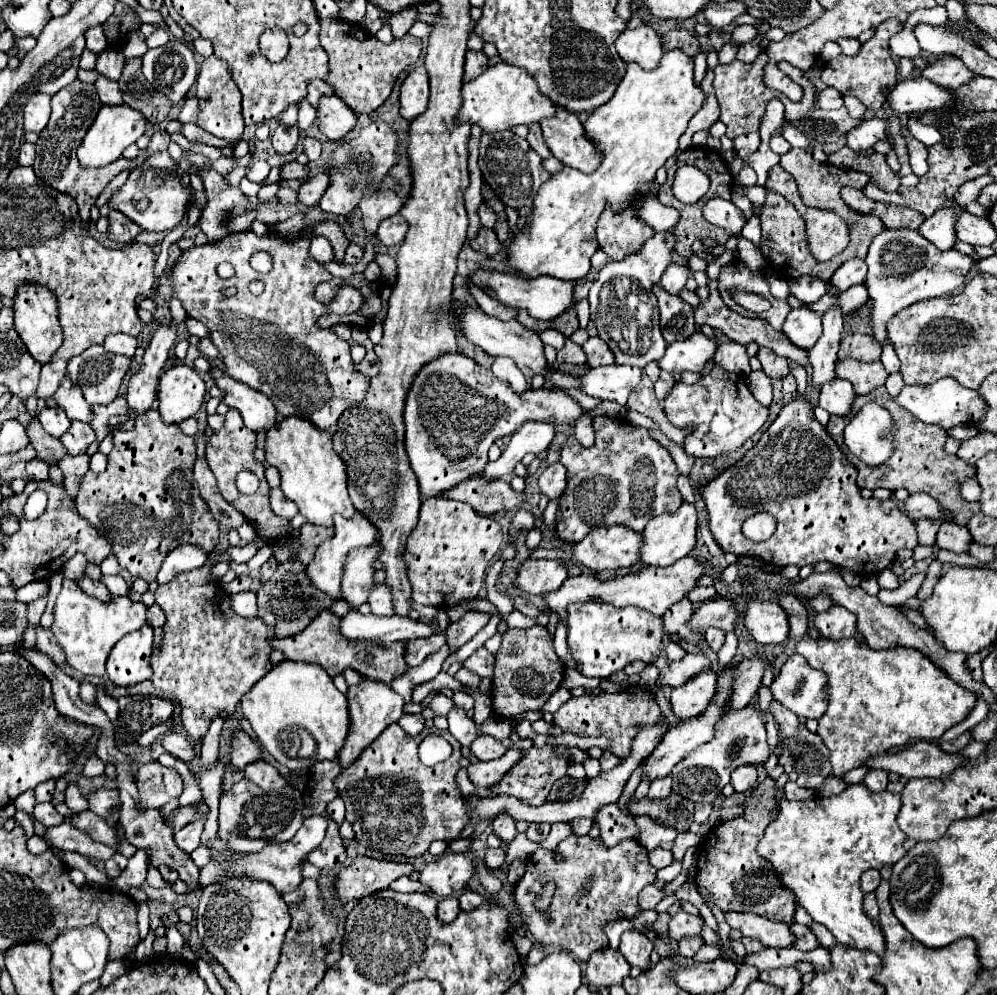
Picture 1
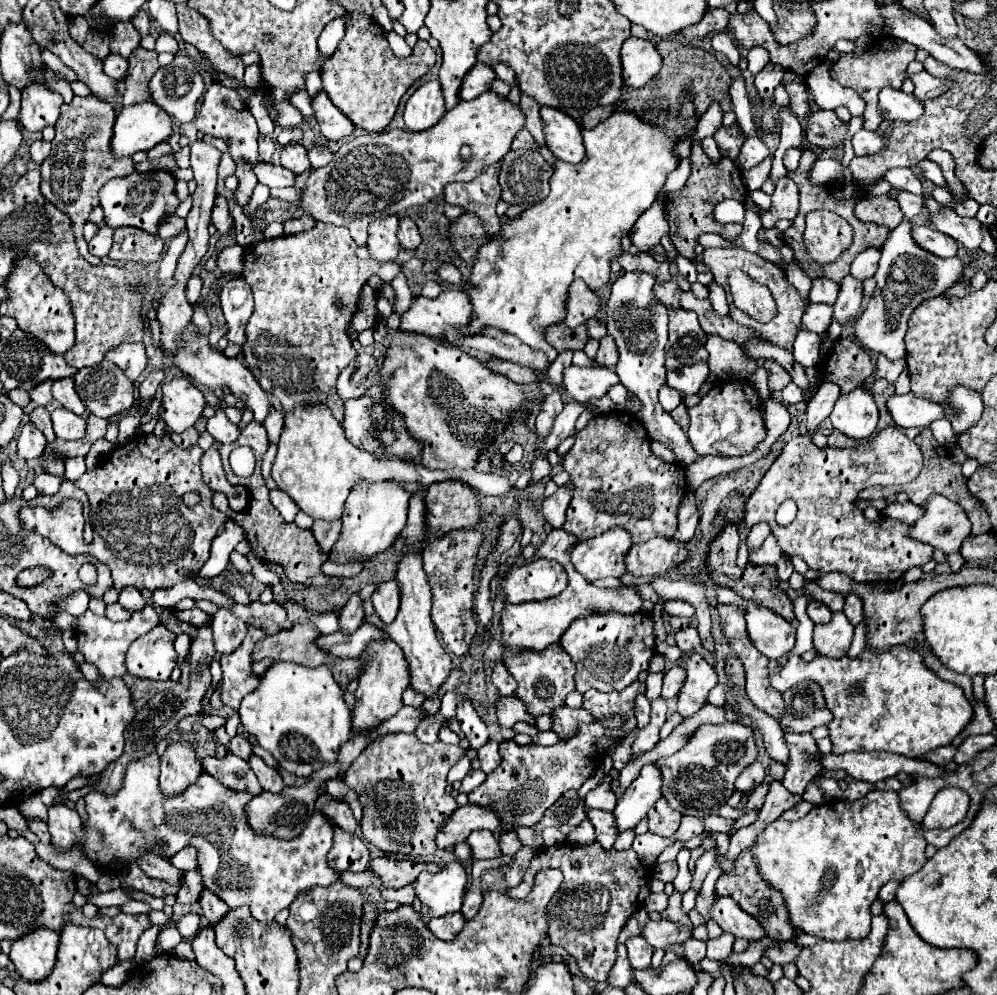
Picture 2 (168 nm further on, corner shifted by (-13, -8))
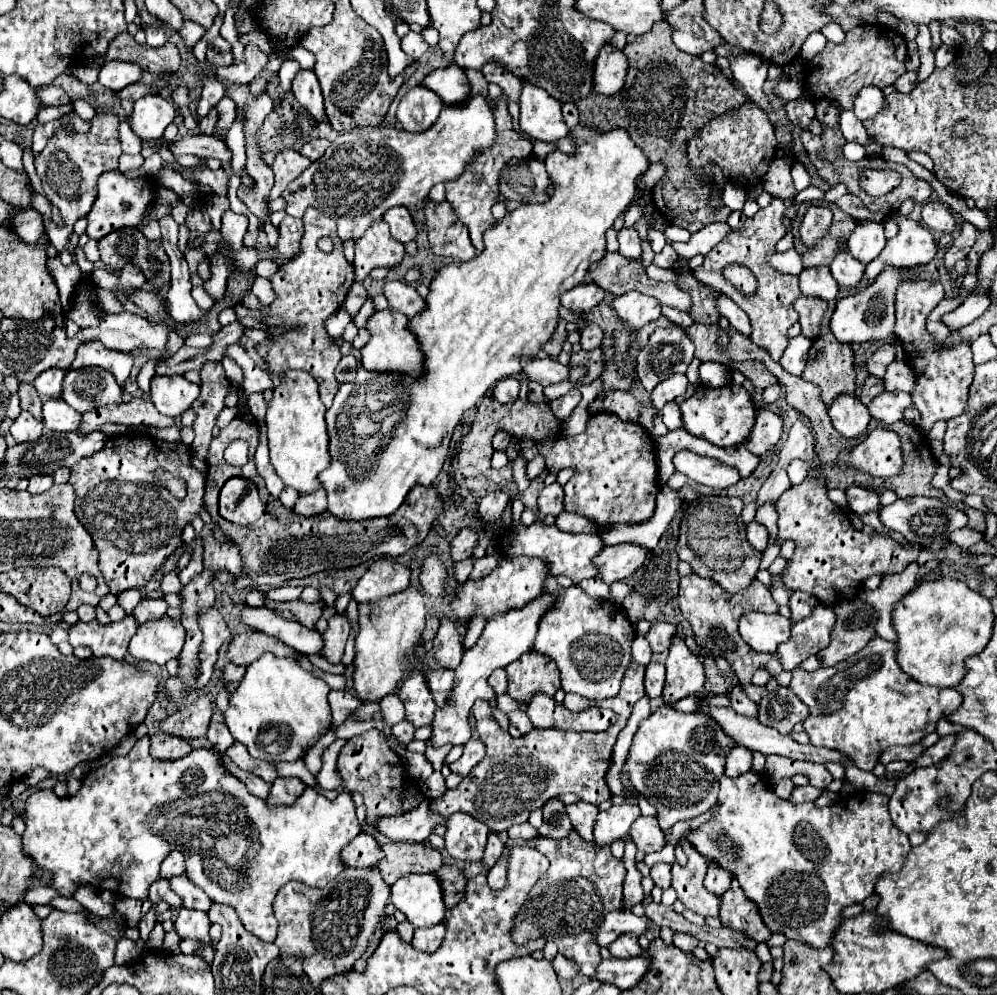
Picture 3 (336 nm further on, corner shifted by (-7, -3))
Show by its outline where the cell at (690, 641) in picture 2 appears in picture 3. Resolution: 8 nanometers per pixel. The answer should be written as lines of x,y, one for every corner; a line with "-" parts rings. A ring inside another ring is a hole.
656,622
652,624
650,632
646,634
646,640
650,642
650,648
654,654
660,654
664,650
670,648
672,638
678,634
678,626
676,624
668,624
668,622

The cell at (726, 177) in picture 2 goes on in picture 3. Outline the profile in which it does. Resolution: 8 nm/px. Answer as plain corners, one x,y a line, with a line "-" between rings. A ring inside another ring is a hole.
666,20
654,24
652,32
632,38
624,54
630,62
624,88
612,96
592,94
590,98
578,100
576,108
580,112
580,122
598,128
604,126
604,130
616,126
626,128
630,138
644,148
652,164
658,160
666,164
664,178
652,188
652,202
670,224
698,232
712,222
726,222
732,212
726,206
714,208
710,204
712,184
702,182
702,178
690,170
690,162
686,162
686,142
694,138
696,130
714,118
714,114
742,106
746,96
718,66
704,64
700,56
680,52
672,42
672,30

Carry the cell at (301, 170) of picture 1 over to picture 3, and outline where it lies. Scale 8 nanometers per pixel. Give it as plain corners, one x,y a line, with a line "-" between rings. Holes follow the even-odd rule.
204,134
184,136
182,140
174,142
172,152
174,154
196,154
200,158
216,158
220,162
232,162
230,148
222,140
214,136
204,136

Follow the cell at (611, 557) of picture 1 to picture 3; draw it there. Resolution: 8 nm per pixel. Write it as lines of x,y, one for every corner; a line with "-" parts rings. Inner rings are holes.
536,520
532,526
518,526
514,534
508,534
500,542
502,552
508,556
536,556
550,564
550,574
558,576
564,574
572,578
574,584
580,584
586,578
598,576
598,568
594,566
594,558
602,552
604,542
600,534
568,534
558,530
558,526
546,526
540,520

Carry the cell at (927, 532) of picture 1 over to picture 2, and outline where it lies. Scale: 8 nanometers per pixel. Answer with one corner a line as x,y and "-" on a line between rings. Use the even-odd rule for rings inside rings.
932,495
924,505
924,515
910,525
908,535
944,553
954,553
970,535
970,521
958,503

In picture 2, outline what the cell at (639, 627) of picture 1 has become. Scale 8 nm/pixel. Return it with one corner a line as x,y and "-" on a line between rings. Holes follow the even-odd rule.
596,613
576,619
560,637
560,645
576,665
576,691
622,691
648,669
654,657
654,623
650,615
622,615
622,613

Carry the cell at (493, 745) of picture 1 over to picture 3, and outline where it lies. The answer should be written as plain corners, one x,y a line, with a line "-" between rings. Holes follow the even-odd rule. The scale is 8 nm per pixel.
470,738
464,746
464,754
454,762
450,764
450,770
460,774
460,776
468,776
468,772
482,760
486,758
486,746
480,738

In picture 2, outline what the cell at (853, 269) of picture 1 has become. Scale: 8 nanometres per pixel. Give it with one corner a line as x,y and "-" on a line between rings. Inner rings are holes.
866,247
862,253
856,255
856,259
852,261
852,275
860,281
874,277
876,269
878,269
878,261
880,261
880,249
876,247

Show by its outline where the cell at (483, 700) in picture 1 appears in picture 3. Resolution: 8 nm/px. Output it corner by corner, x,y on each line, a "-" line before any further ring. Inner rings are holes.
402,720
402,722
398,722
398,724
392,726
392,734
394,734
400,742
406,742
406,744
414,740
414,732
416,732
416,728
410,726
406,720

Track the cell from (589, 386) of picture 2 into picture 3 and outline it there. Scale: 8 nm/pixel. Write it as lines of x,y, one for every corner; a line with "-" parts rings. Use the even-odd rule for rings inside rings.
522,358
522,366
524,366
524,372
540,382
542,386
550,386
550,384
556,384
556,382
562,382
562,380
568,380
570,378
570,372
568,372
568,366
562,366
558,360
552,360
552,358

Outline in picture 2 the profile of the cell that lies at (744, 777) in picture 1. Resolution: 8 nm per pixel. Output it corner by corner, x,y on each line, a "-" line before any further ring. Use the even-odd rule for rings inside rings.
754,761
752,765
748,765
748,767
738,775
738,779
736,779
736,789
742,791
742,793
746,793
748,789
760,785
764,779
766,779
764,767
762,767
758,761

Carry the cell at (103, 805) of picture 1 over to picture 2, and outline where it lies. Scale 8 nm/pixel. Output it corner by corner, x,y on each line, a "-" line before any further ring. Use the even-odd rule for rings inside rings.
152,751
150,755
136,759
126,767
124,781
122,781
122,787
118,793
104,795
94,790
84,797
88,813
87,821
82,821
74,809
68,809
62,803
52,805
48,809
50,843
60,851
82,843
84,855
92,857
92,863
108,873
118,873
126,865
138,863
140,855
144,855
144,853
152,853
152,855
170,859
180,849
190,845
198,851
198,869
202,875
204,889
218,895
232,909
246,905
256,921
270,925
274,915
278,911
286,909
300,891
304,891
308,887
316,887
316,885
328,887
340,879
340,873
336,869
328,867
328,863
326,863
326,855
332,849
332,837
334,837
336,823
334,823
334,819
316,811
308,819
304,831
298,837
294,837
292,841
284,841
274,835
262,835
262,833
256,833
248,825
244,809
250,803
250,799
252,799
250,793
240,793
240,791
228,789
218,779
214,779
210,773
202,773
196,779
196,783
192,783
178,797
166,797
158,785
158,753

